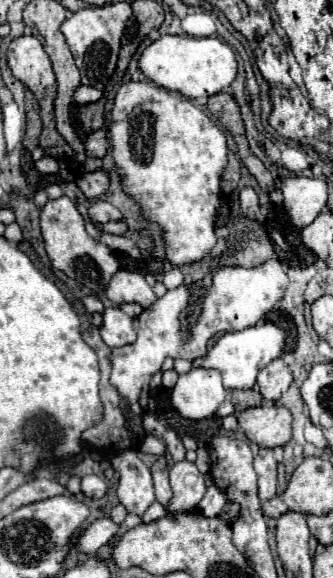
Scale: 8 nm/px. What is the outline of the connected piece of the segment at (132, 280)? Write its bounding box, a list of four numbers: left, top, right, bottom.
[106,270,156,308]

